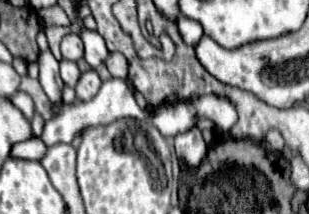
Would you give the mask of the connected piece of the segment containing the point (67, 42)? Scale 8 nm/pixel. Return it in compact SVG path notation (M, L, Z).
M67 34L61 40L61 56L63 60L79 60L83 58L83 42L77 34Z

